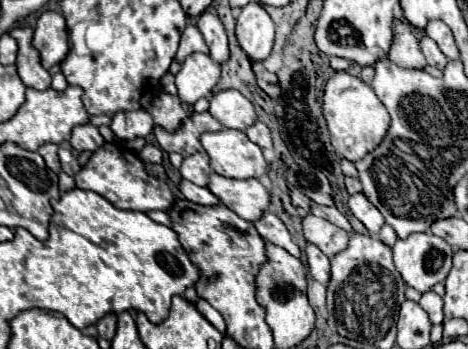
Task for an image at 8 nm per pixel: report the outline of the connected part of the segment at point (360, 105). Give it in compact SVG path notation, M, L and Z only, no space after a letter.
M337 72L327 82L323 94L323 116L327 120L331 146L341 158L347 158L351 162L357 162L367 152L371 152L383 140L389 128L389 114L375 96L375 92L359 78L349 76L347 72Z

